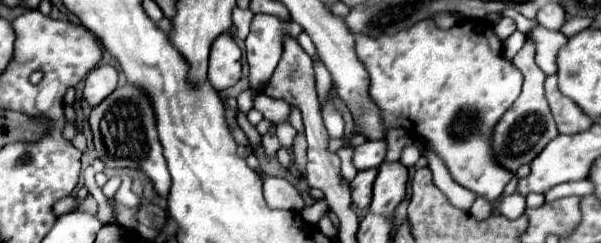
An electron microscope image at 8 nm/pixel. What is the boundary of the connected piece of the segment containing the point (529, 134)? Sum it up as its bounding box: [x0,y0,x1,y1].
[494,40,558,172]

